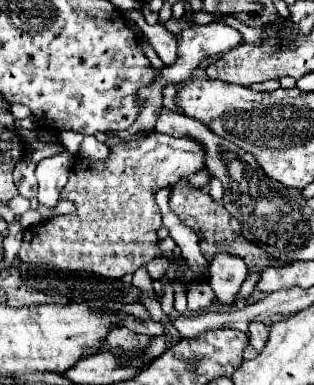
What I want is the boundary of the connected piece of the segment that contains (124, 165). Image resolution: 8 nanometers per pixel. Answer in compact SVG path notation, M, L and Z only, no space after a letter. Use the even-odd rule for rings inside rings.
M159 132L125 140L123 144L109 148L109 158L103 162L77 156L71 168L71 176L59 194L61 196L59 200L69 200L75 204L75 212L61 214L27 228L23 234L19 258L27 264L47 264L61 270L89 268L93 274L103 278L121 278L125 274L133 274L137 268L145 266L153 258L163 256L157 238L157 230L163 224L161 224L161 212L159 208L155 208L155 192L167 188L167 184L175 184L183 176L199 172L199 168L203 166L205 166L203 148L195 140L187 136L173 138Z

